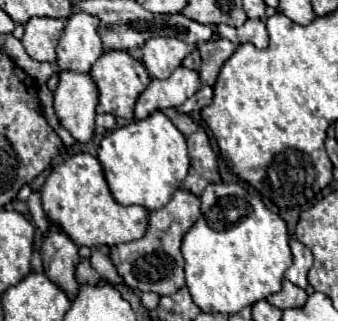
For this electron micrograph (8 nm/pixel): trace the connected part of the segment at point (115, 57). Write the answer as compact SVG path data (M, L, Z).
M118 51L102 53L102 57L92 65L90 77L94 79L94 83L98 87L98 107L96 107L96 113L110 113L114 117L124 117L124 119L132 119L134 117L132 115L134 103L136 103L138 95L150 83L150 75L144 69L142 61L130 57L128 53L118 53Z

